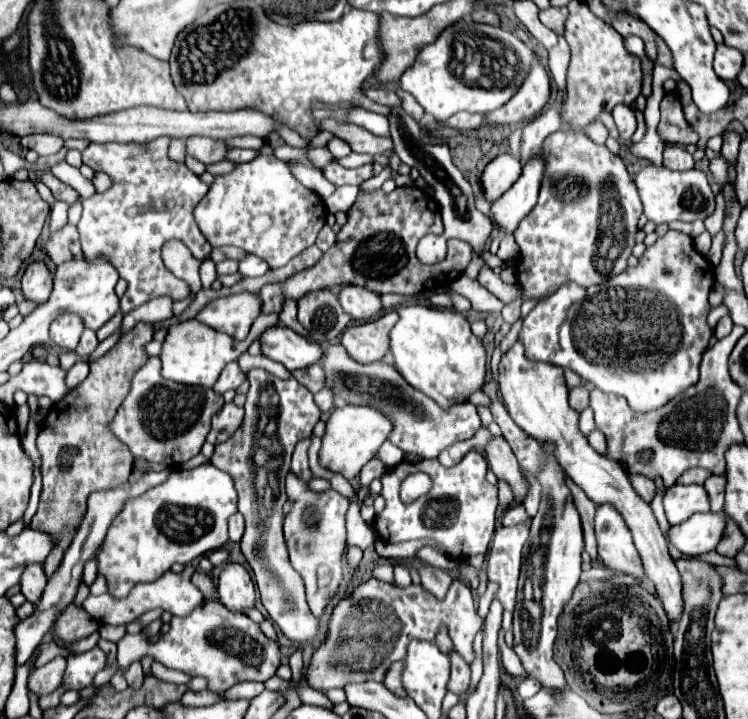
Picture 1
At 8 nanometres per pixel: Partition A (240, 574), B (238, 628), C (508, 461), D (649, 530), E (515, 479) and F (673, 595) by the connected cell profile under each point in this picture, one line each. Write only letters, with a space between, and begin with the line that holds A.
A
B
C E
D F

